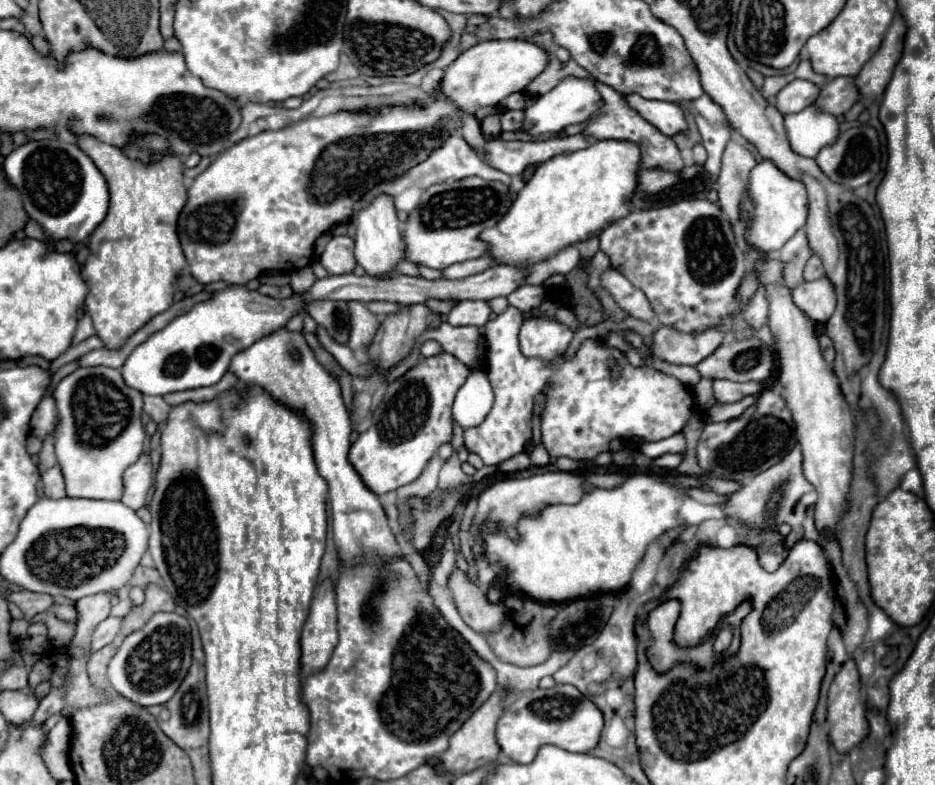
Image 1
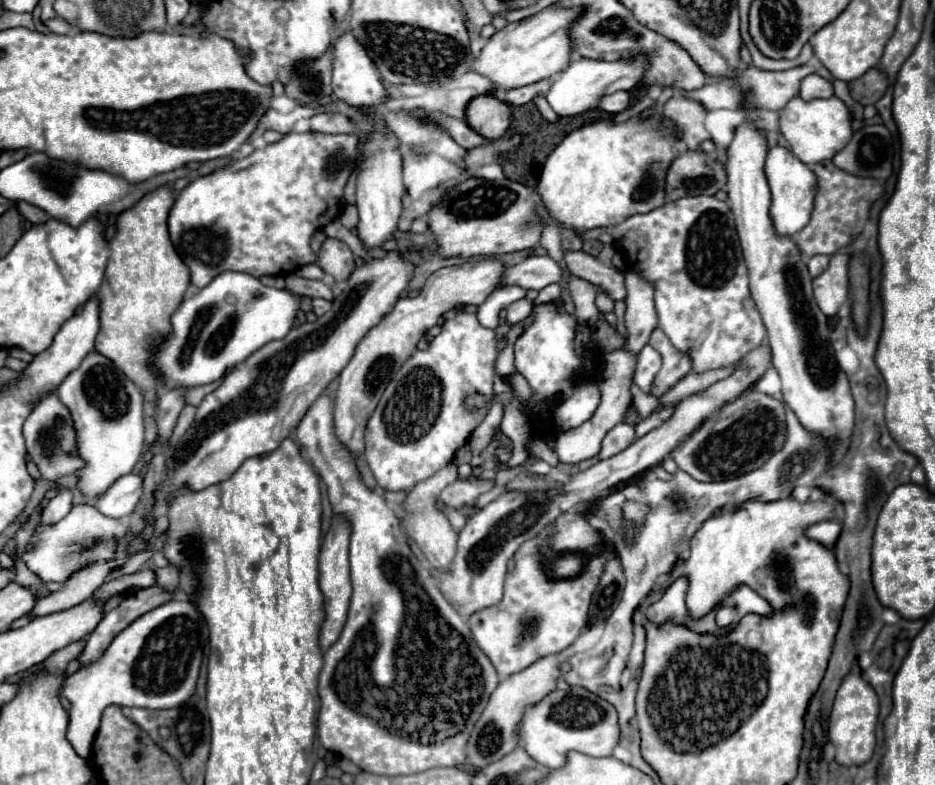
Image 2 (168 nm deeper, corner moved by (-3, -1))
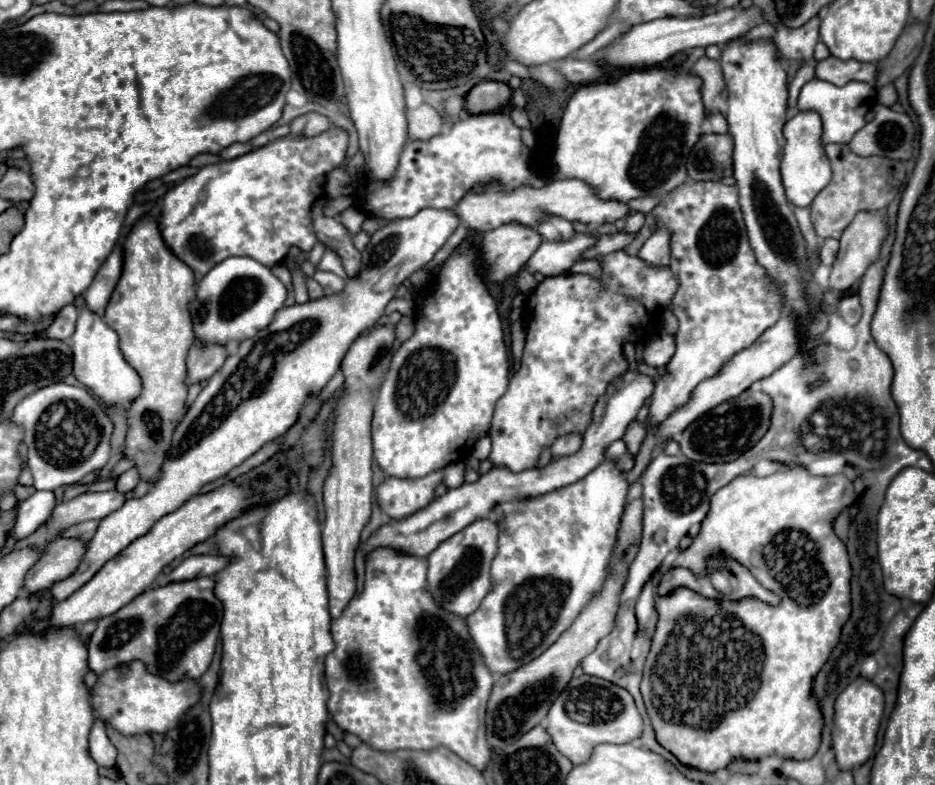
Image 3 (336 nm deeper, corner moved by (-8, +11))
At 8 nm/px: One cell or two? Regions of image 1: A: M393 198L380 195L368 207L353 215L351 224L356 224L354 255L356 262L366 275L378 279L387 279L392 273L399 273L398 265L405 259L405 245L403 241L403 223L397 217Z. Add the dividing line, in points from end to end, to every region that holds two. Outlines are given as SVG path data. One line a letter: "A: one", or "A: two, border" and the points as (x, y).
A: one

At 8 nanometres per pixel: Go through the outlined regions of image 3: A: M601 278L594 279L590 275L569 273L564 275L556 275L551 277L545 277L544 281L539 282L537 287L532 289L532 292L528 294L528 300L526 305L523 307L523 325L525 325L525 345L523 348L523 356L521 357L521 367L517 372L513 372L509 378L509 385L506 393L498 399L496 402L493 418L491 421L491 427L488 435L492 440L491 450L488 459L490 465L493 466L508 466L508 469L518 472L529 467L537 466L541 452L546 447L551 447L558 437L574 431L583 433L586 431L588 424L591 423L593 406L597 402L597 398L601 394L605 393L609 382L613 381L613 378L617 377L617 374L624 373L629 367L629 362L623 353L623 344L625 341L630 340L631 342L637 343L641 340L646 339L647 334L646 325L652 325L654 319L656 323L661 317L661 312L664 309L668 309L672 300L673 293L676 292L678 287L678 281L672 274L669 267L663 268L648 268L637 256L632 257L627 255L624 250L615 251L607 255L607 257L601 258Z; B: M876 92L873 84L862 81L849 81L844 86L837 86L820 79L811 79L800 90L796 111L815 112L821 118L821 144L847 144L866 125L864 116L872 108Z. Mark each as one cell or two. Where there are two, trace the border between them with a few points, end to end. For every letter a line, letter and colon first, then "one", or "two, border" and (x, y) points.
A: one
B: one

